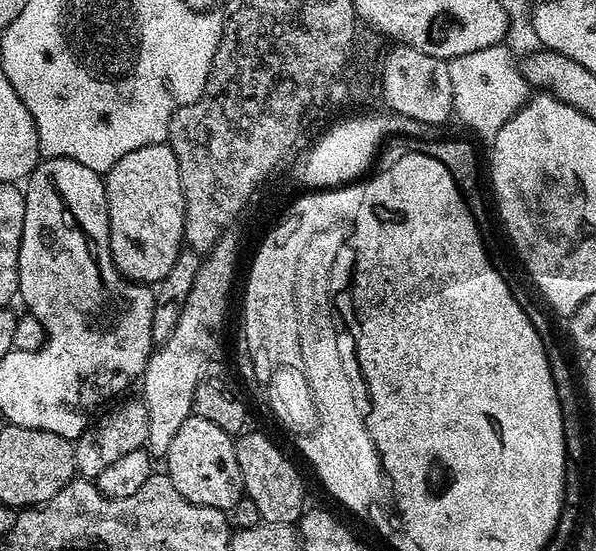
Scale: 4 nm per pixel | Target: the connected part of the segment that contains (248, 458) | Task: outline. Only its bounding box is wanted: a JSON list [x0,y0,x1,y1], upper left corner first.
[234,431,306,525]

